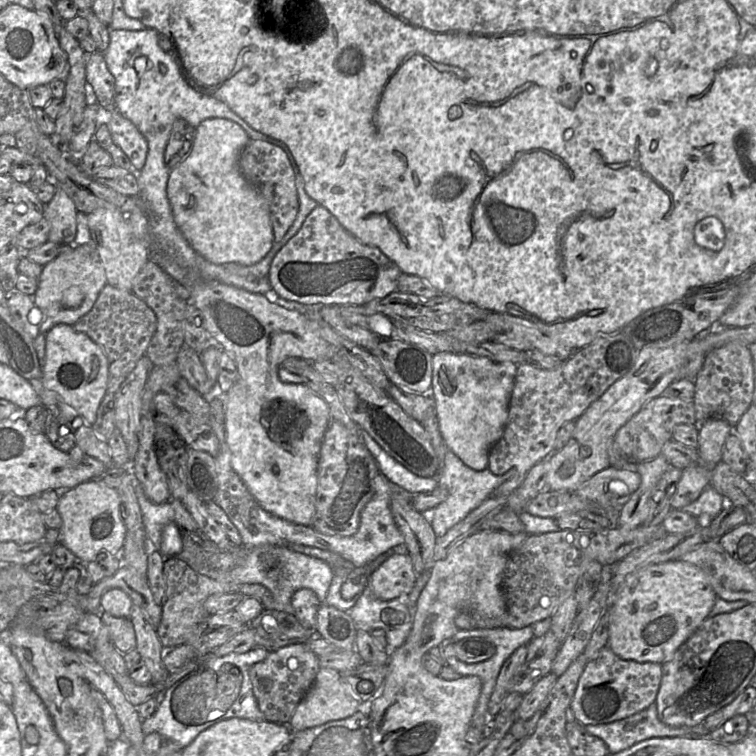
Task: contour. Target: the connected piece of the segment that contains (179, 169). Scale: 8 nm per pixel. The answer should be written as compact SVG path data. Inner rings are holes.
M206 119L195 128L189 153L170 171L167 197L174 221L191 247L214 264L253 265L269 253L274 243L270 219L273 186L263 185L258 188L251 185L242 175L238 165L240 152L249 140L250 137L243 128L229 119Z

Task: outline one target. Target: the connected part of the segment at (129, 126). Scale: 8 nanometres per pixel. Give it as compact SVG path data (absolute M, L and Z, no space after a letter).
M116 109L107 124L113 142L127 155L133 170L139 172L145 164L148 144L143 134Z

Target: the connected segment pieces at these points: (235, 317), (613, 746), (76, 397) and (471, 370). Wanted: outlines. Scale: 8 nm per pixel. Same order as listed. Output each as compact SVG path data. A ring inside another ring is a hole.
M190 275L187 301L200 311L209 337L233 357L238 370L236 382L222 395L231 466L266 511L311 526L319 457L331 412L326 401L306 384L282 382L278 370L288 357L308 362L332 360L337 347L323 339L303 313L270 301L264 294Z
M656 702L624 719L605 724L589 724L585 729L589 734L602 739L608 746L610 754L627 750L650 738L710 736L710 732L702 723L693 727L666 725L658 718Z
M58 324L45 334L45 359L42 365L43 384L72 407L87 427L92 427L96 421L97 410L107 392L108 370L109 363L103 349L85 333L77 332L73 326Z
M438 352L432 358L430 395L436 404L437 421L448 449L464 464L481 471L488 467L489 452L502 437L518 365L494 362L484 356Z

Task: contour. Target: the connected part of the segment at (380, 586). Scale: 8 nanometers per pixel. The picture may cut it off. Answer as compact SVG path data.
M409 553L392 554L370 575L369 587L377 598L393 600L408 594L416 579Z

